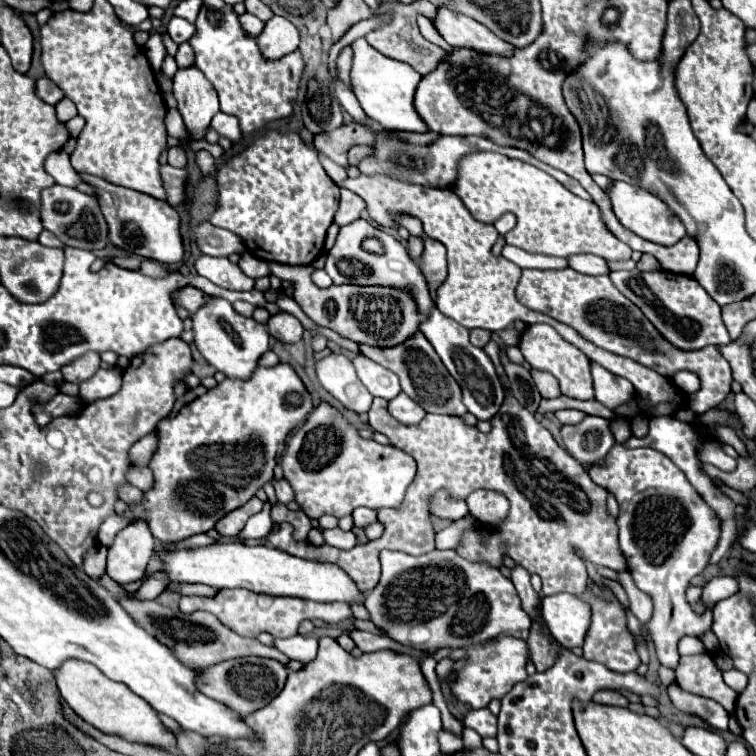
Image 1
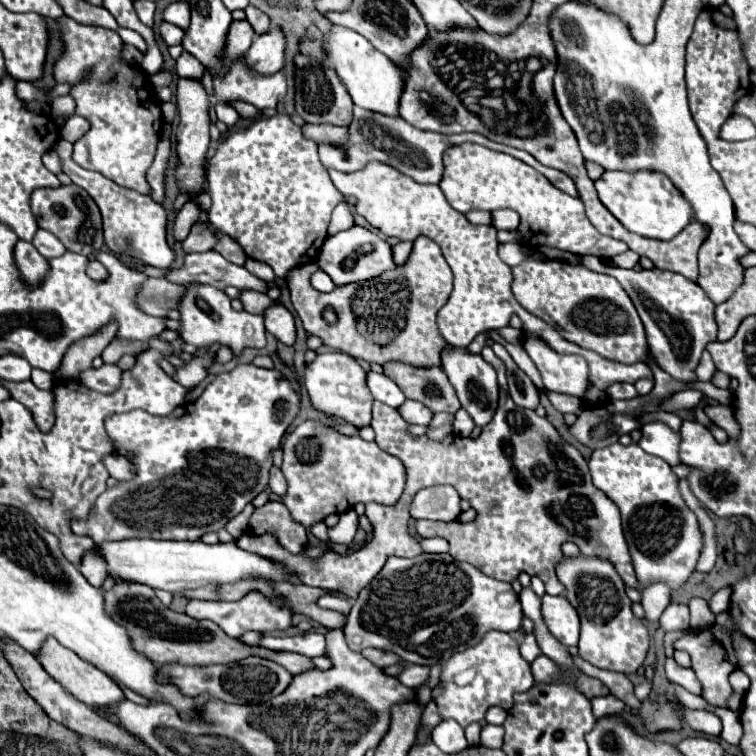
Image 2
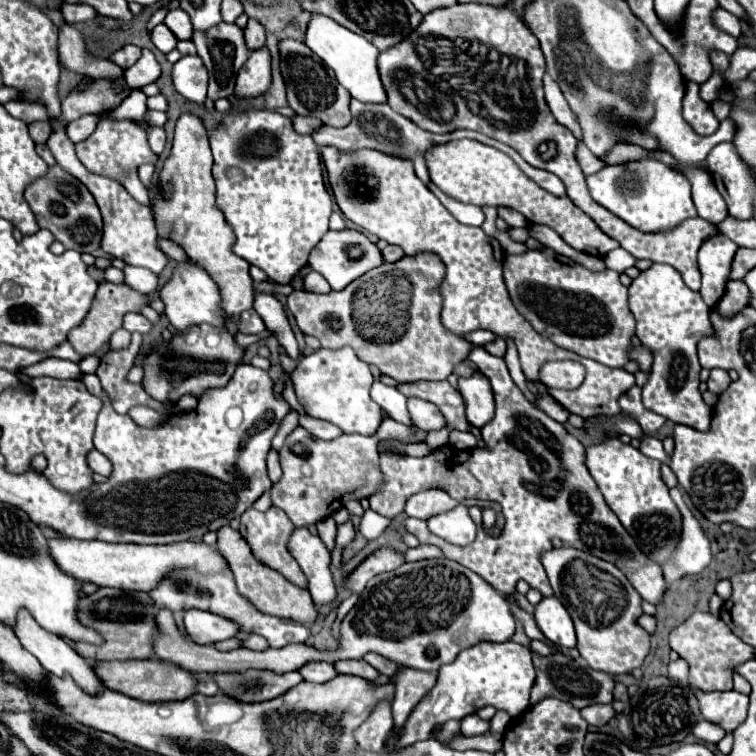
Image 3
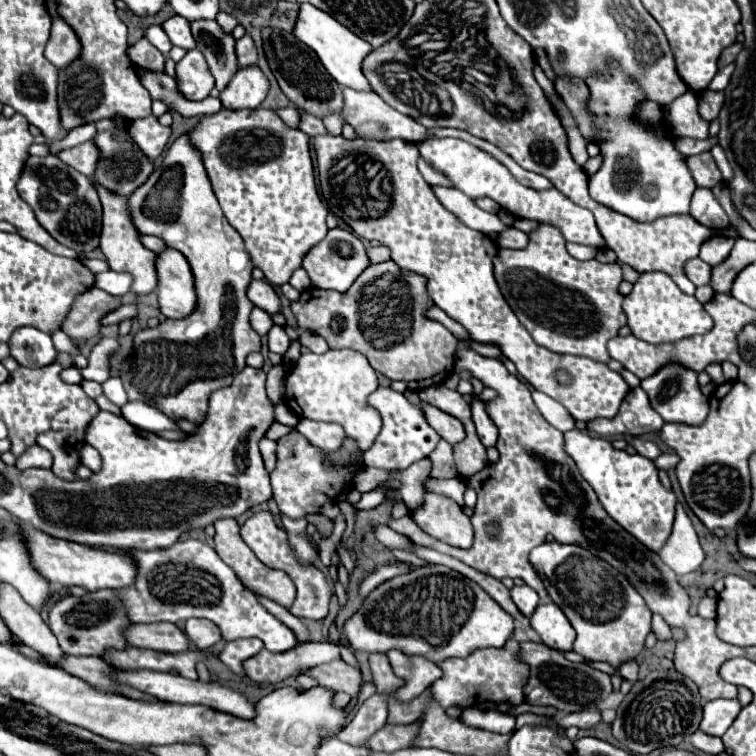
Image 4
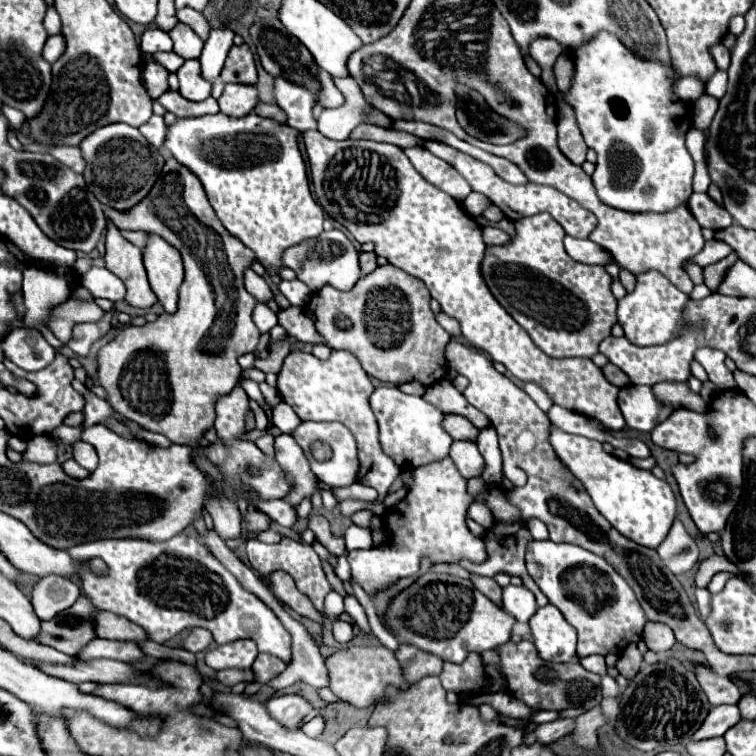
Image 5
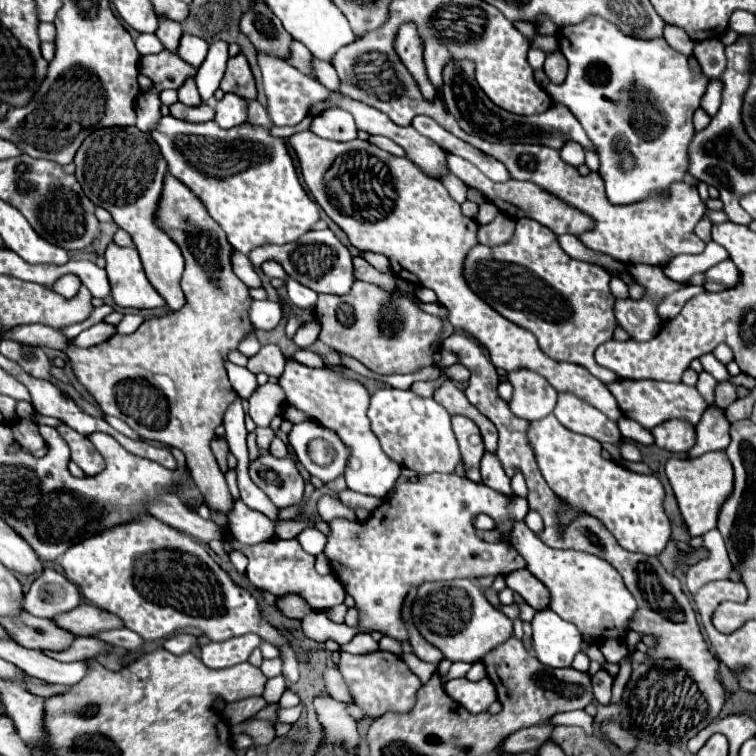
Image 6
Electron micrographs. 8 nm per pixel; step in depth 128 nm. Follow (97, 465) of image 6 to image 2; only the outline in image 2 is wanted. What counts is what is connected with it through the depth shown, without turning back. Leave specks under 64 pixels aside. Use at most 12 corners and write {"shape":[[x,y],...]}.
{"shape":[[104,456],[108,474],[116,480],[132,478],[132,464],[124,456]]}

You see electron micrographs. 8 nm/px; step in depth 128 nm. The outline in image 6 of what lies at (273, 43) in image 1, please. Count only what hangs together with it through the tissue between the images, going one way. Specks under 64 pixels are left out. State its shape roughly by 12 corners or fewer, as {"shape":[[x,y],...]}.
{"shape":[[226,94],[214,108],[224,130],[246,122],[248,100]]}

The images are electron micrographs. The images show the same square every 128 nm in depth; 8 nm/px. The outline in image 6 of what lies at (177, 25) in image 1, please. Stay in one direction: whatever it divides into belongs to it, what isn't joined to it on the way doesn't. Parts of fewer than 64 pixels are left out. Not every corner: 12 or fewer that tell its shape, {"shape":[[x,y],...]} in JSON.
{"shape":[[140,34],[136,50],[140,56],[162,52],[156,34]]}

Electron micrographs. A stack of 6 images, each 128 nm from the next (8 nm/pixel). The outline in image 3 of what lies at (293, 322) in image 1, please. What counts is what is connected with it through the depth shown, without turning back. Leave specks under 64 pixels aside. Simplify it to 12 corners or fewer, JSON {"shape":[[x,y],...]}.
{"shape":[[254,294],[254,310],[284,346],[292,360],[300,358],[298,342],[284,306],[274,294]]}

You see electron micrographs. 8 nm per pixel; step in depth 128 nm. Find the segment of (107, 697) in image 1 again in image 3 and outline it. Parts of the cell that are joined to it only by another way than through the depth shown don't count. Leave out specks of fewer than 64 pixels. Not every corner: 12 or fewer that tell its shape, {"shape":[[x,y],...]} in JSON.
{"shape":[[24,608],[14,634],[46,672],[72,676],[88,694],[104,690],[66,640]]}

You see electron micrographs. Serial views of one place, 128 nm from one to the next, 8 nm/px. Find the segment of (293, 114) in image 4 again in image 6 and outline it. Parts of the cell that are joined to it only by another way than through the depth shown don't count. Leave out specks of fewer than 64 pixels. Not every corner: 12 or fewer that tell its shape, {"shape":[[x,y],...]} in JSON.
{"shape":[[258,100],[248,102],[248,122],[272,126],[266,108]]}

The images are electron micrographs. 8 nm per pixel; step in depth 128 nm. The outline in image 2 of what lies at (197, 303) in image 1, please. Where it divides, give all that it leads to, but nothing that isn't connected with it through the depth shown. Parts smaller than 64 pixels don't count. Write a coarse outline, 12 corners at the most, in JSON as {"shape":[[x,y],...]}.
{"shape":[[148,278],[136,306],[150,316],[178,308],[184,286]]}

